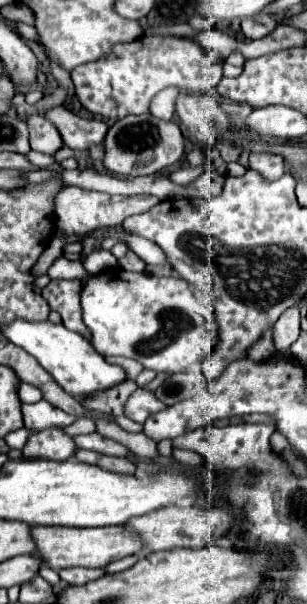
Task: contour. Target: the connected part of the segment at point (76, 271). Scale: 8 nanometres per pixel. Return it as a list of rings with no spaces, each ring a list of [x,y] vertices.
[[[60,256],[49,268],[48,276],[52,280],[74,280],[86,278],[90,274],[84,270],[82,262],[72,262],[66,256]]]

